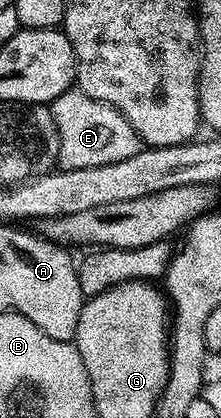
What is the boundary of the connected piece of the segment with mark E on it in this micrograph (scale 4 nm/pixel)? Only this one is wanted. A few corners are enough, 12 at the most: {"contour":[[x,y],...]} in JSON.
{"contour":[[70,91],[51,102],[60,168],[142,148],[115,106]]}

